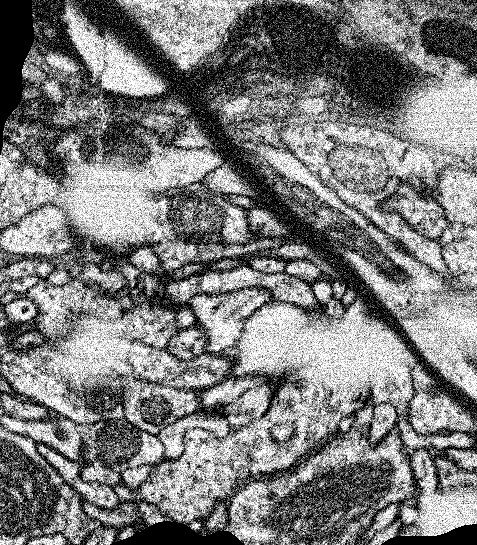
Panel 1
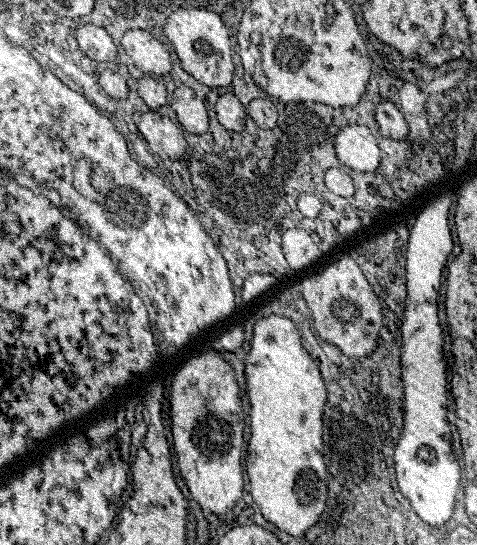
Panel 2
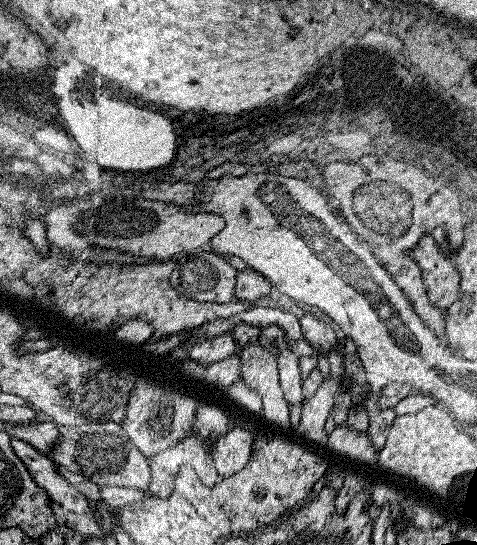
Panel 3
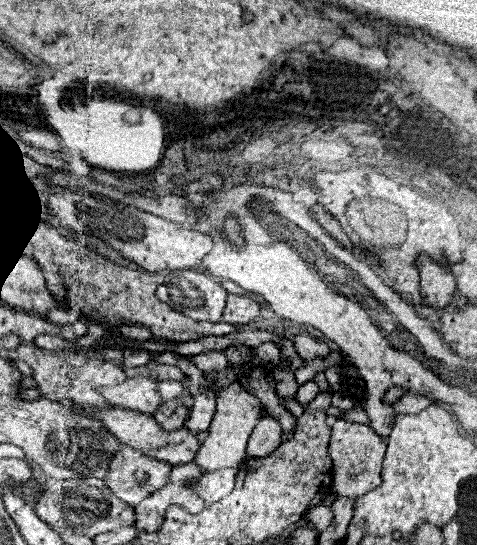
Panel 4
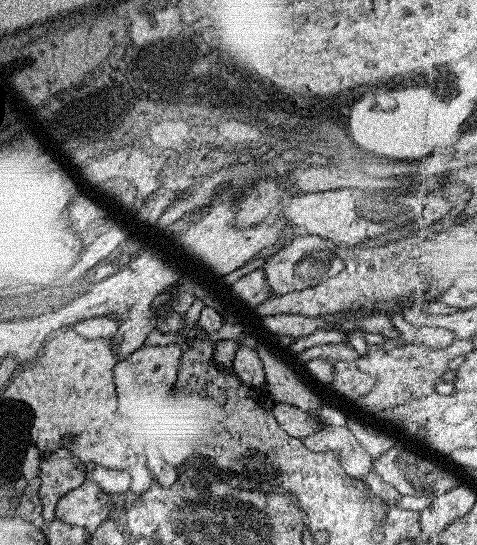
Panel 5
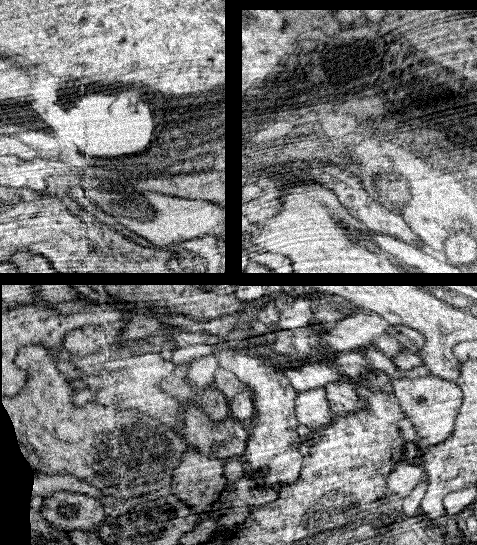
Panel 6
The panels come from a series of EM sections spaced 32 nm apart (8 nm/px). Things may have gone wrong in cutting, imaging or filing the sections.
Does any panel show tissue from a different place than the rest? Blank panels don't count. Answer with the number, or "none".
2

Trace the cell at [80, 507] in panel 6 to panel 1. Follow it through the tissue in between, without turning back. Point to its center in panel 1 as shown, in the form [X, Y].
[21, 411]

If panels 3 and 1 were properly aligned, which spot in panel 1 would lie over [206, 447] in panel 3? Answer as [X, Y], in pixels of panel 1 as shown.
[211, 412]

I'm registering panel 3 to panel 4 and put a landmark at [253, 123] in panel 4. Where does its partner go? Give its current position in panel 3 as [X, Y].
[282, 124]

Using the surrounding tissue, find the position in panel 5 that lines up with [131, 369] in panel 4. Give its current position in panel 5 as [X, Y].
[357, 352]

